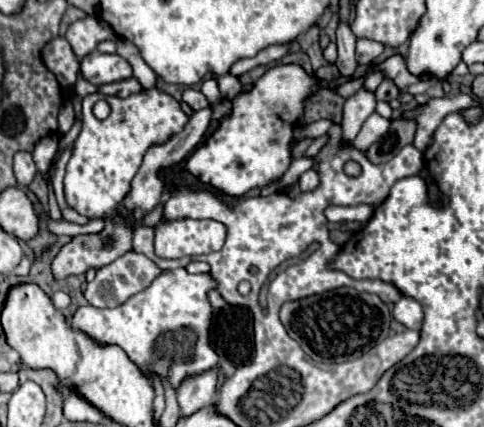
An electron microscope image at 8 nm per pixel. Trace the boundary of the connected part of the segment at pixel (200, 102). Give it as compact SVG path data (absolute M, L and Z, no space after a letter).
M187 89L187 91L183 93L183 102L189 103L195 111L211 105L211 103L207 101L207 97L205 97L201 91L195 91L195 89Z

